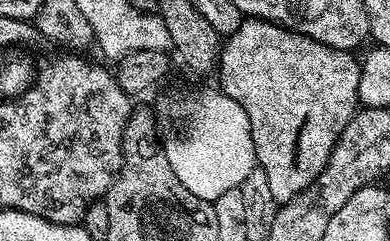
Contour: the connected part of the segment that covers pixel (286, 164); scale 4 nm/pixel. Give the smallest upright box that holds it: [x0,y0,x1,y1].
[218,17,360,203]

